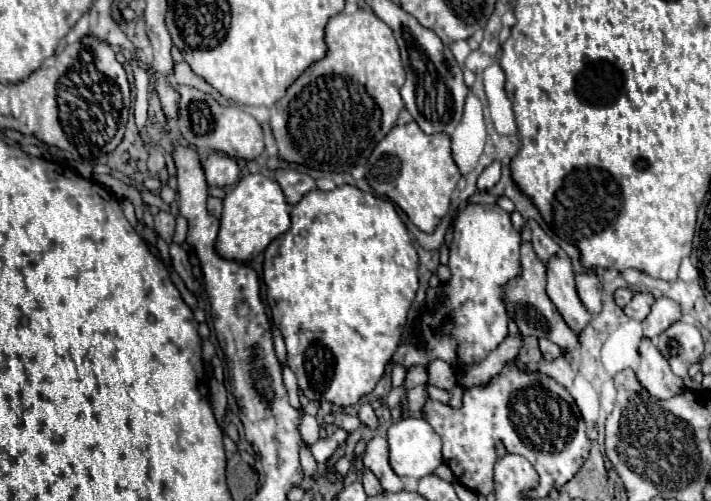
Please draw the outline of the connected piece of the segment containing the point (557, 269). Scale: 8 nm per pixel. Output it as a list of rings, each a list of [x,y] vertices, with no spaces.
[[[556,254],[548,260],[548,296],[556,304],[564,322],[572,330],[584,330],[590,322],[590,312],[584,308],[576,294],[572,262],[566,254]]]

